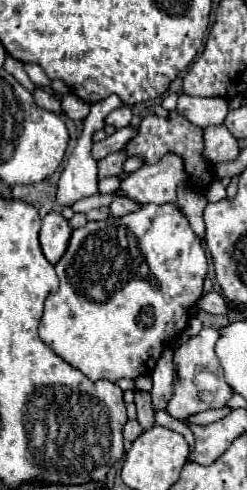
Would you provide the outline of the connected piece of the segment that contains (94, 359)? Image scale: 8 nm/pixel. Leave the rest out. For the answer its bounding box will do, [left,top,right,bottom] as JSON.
[40,203,208,383]

